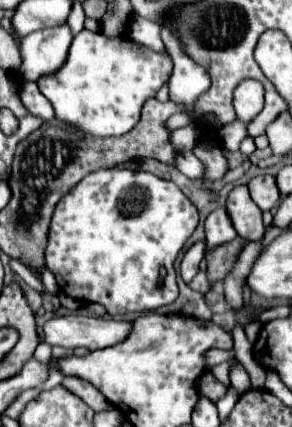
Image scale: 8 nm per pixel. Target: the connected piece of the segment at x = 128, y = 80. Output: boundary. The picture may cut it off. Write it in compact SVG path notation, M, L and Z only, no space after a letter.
M83 29L73 39L65 63L57 71L43 75L37 85L53 103L57 119L77 123L77 127L97 137L125 135L135 127L141 115L141 103L145 103L149 95L155 95L169 79L173 71L171 65L167 53L159 55L125 37L109 39L103 33Z

